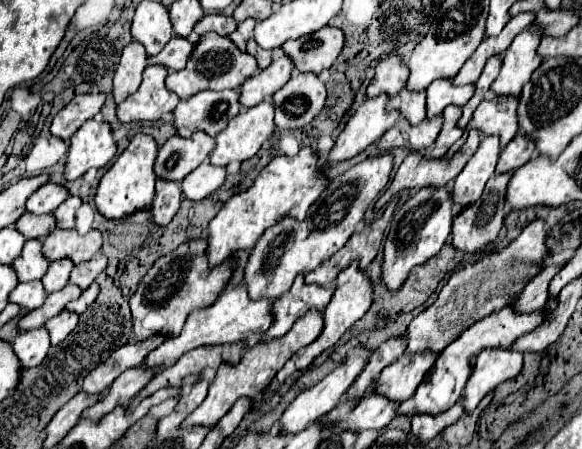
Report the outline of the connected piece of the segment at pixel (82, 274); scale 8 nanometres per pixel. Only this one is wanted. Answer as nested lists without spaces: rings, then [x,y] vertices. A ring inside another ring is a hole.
[[[95,255],[95,259],[81,263],[81,265],[75,265],[69,281],[81,289],[87,289],[105,267],[107,267],[107,261],[103,259],[103,255]]]

